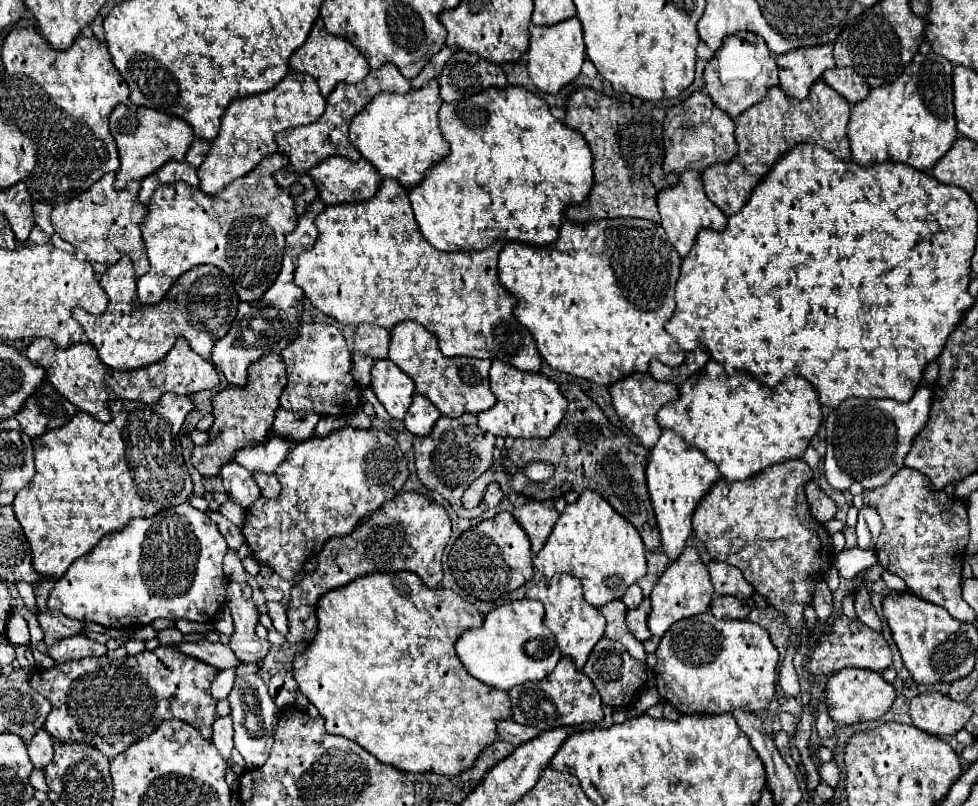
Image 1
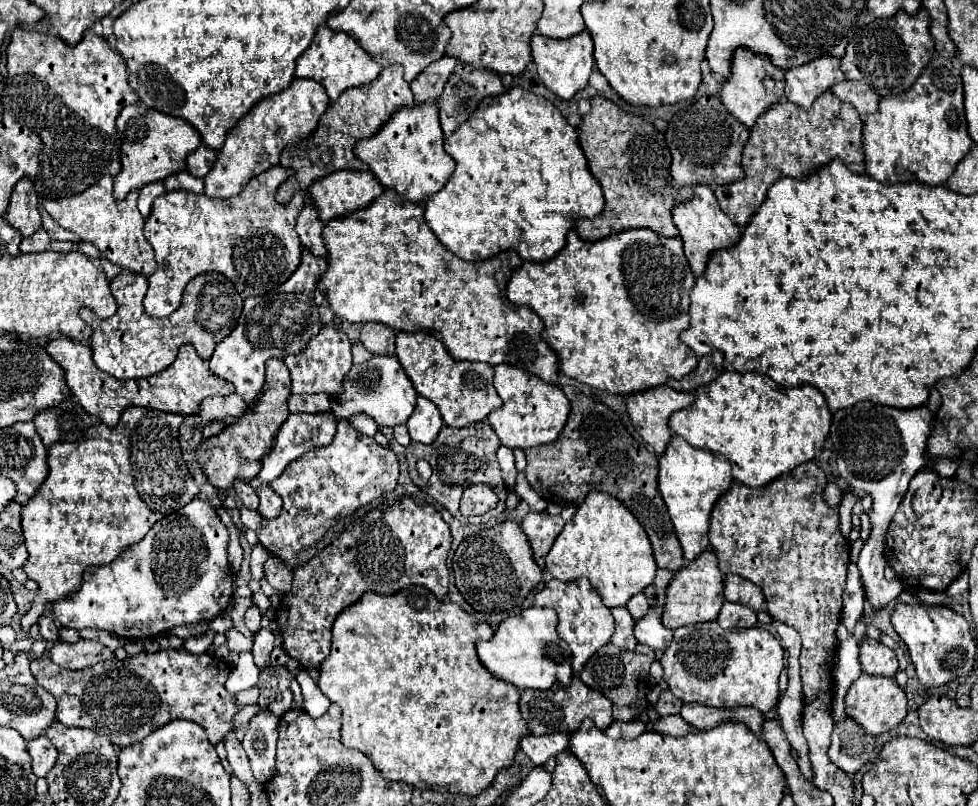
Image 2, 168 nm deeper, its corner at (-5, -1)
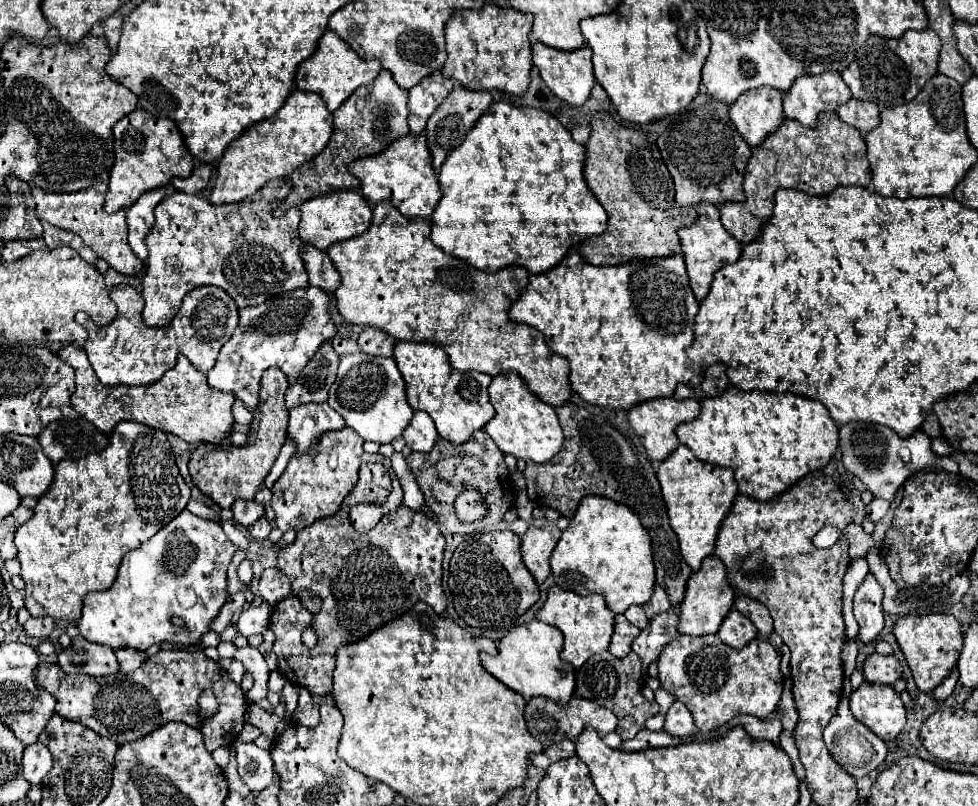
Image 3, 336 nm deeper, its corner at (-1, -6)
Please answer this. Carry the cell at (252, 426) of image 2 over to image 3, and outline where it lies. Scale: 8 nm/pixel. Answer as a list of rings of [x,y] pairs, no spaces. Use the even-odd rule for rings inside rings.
[[[266,369],[260,383],[260,405],[256,409],[258,425],[250,427],[248,441],[242,447],[236,445],[212,445],[200,443],[190,455],[190,475],[196,487],[214,499],[220,507],[232,507],[236,499],[252,501],[264,477],[270,473],[282,445],[286,443],[288,409],[284,405],[284,393],[288,389],[288,379],[280,369]]]

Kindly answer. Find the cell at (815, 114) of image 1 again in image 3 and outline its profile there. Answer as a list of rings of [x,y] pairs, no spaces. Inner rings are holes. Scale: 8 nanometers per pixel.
[[[822,113],[818,117],[816,127],[802,127],[798,121],[792,119],[784,119],[784,123],[770,133],[750,155],[748,165],[746,165],[746,173],[744,173],[744,193],[746,199],[742,203],[724,203],[720,205],[720,219],[722,225],[726,227],[726,231],[738,239],[742,245],[754,241],[760,235],[760,227],[762,221],[766,221],[772,215],[772,207],[774,207],[774,193],[778,189],[796,189],[796,191],[804,191],[808,195],[826,195],[830,193],[834,187],[838,185],[862,185],[868,187],[870,185],[870,165],[866,159],[866,143],[862,133],[856,127],[850,127],[848,123],[842,123],[842,119],[838,119],[836,113]]]

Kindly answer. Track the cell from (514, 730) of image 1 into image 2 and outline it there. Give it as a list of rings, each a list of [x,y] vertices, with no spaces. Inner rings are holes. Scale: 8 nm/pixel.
[[[566,732],[550,734],[550,736],[524,736],[520,740],[520,748],[524,754],[536,764],[542,766],[548,758],[556,756],[558,752],[566,750],[570,746],[570,736]]]

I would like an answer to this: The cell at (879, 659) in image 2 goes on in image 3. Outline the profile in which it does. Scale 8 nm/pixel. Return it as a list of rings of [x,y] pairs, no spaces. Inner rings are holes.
[[[872,653],[866,657],[862,673],[864,673],[864,679],[870,683],[892,685],[896,679],[902,677],[902,667],[894,655]]]

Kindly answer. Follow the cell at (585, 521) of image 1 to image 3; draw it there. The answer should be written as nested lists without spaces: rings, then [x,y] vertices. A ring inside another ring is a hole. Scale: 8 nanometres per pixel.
[[[586,495],[570,525],[552,551],[550,567],[556,585],[578,595],[600,593],[614,613],[624,613],[630,605],[644,605],[654,589],[652,543],[640,519],[624,505],[608,497]]]

